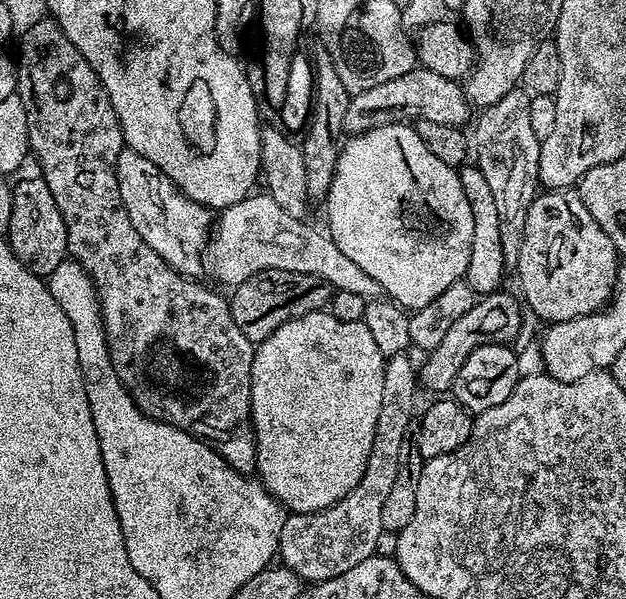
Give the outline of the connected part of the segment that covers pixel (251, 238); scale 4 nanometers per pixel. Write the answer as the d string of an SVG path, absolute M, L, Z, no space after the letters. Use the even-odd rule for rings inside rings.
M252 193L230 207L222 209L203 253L204 265L208 272L210 270L219 281L229 284L228 286L241 284L247 278L263 270L288 270L291 273L312 274L315 277L323 278L336 291L358 294L365 301L380 299L383 293L377 281L369 274L364 274L363 270L355 265L355 262L351 262L351 258L335 246L331 236L324 231L321 233L315 230L305 222L300 217L287 214L287 210L275 202L268 193Z

